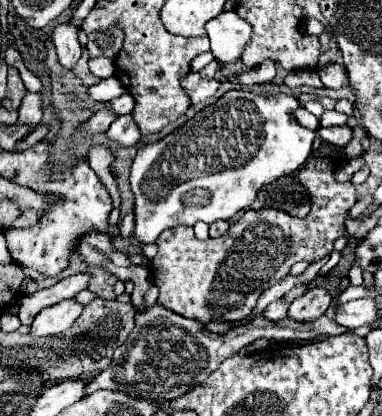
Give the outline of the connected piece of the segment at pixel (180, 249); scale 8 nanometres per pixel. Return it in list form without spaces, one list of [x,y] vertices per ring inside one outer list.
[[[311,157],[297,171],[297,181],[307,189],[311,199],[311,211],[305,219],[285,211],[279,211],[281,215],[245,213],[225,235],[205,241],[193,235],[193,227],[171,227],[163,231],[155,241],[159,253],[149,267],[153,285],[159,287],[157,303],[187,319],[239,321],[255,309],[265,289],[289,275],[291,265],[299,261],[315,263],[331,255],[335,239],[345,235],[343,217],[357,199],[351,181],[341,183],[335,179],[339,163],[333,157]]]

